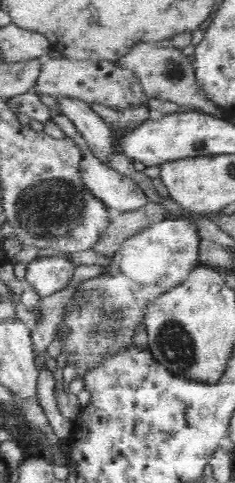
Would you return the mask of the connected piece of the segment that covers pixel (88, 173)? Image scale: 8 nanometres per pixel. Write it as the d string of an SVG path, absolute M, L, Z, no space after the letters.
M79 132L72 139L81 150L82 158L78 165L81 183L91 195L103 202L107 210L120 213L145 205L149 199L130 177L97 159Z

